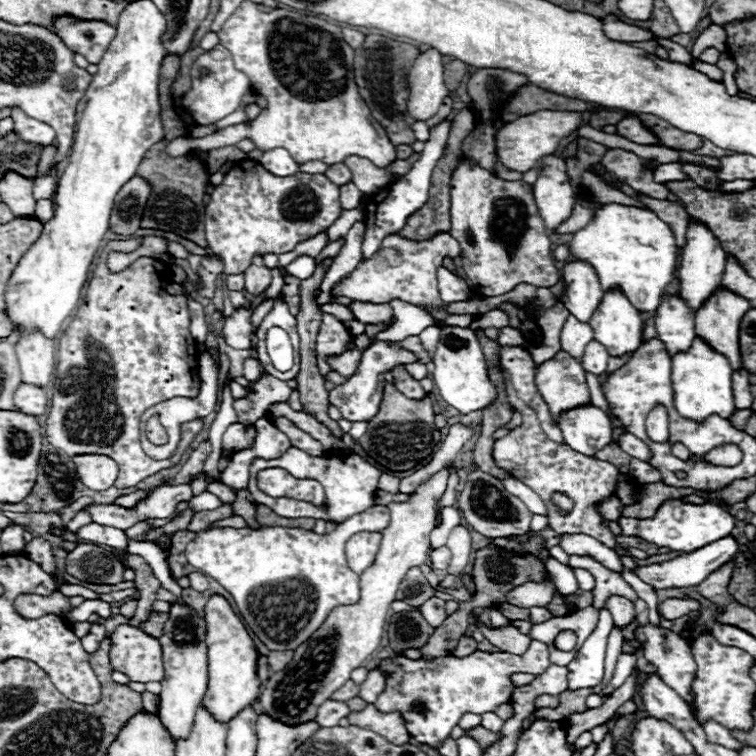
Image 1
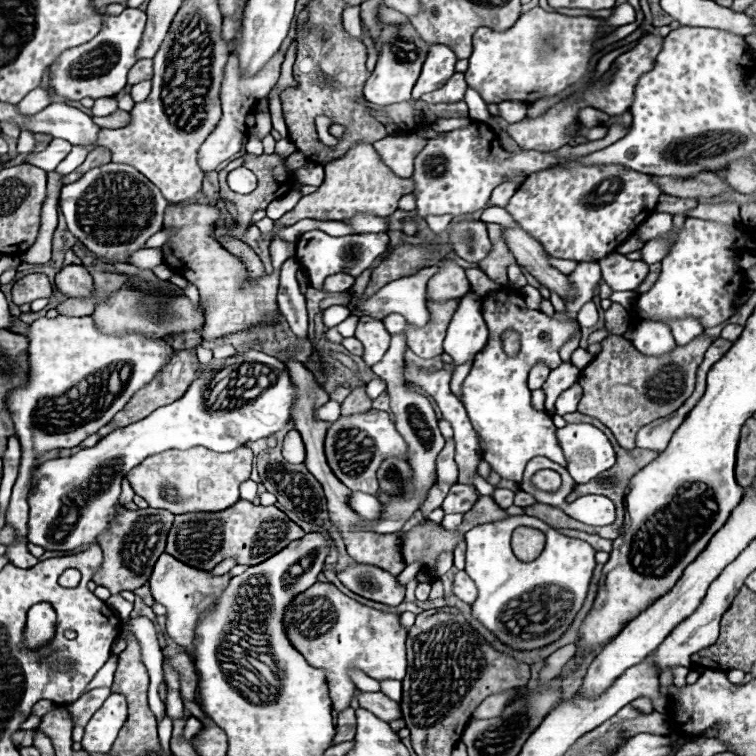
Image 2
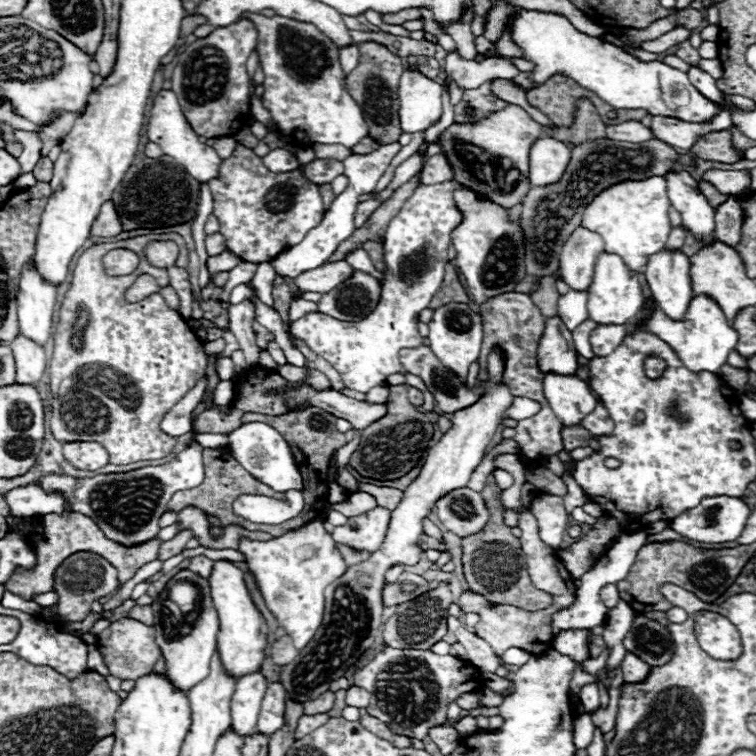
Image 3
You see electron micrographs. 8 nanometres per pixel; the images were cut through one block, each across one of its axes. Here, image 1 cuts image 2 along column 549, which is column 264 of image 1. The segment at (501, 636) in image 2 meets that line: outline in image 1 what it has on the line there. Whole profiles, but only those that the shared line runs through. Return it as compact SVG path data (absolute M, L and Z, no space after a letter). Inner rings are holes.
M374 506L336 524L330 534L282 526L262 526L256 530L206 528L196 532L196 538L188 542L186 558L194 568L214 578L232 594L244 624L268 650L294 650L322 626L336 606L348 606L360 600L360 578L346 564L344 542L358 532L382 532L388 524L388 508ZM288 580L292 580L292 586L272 586Z

